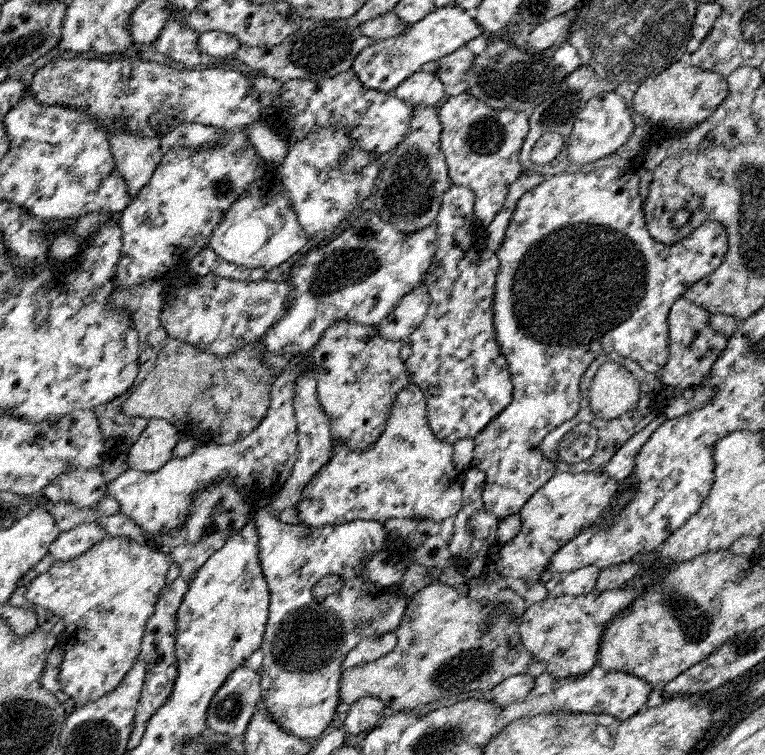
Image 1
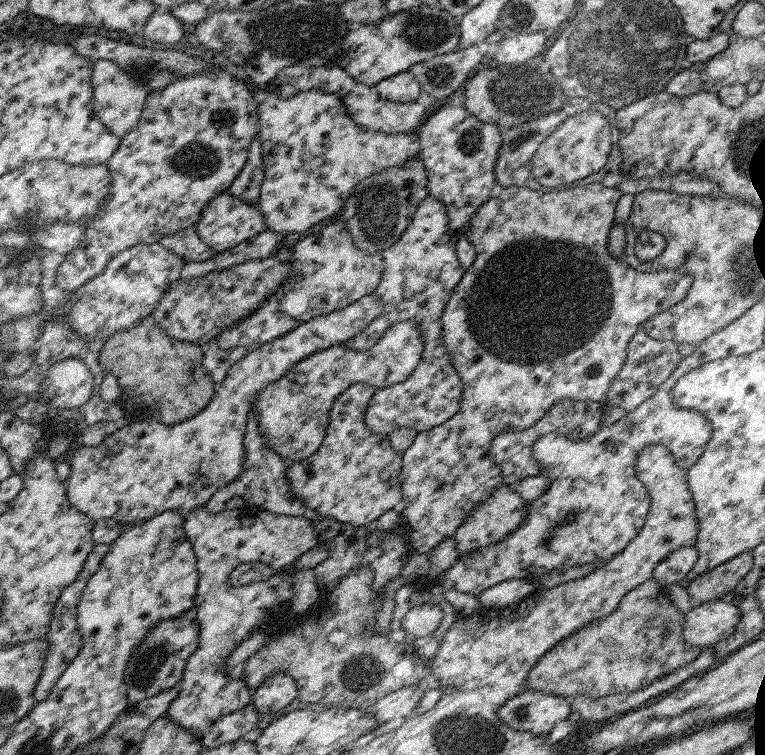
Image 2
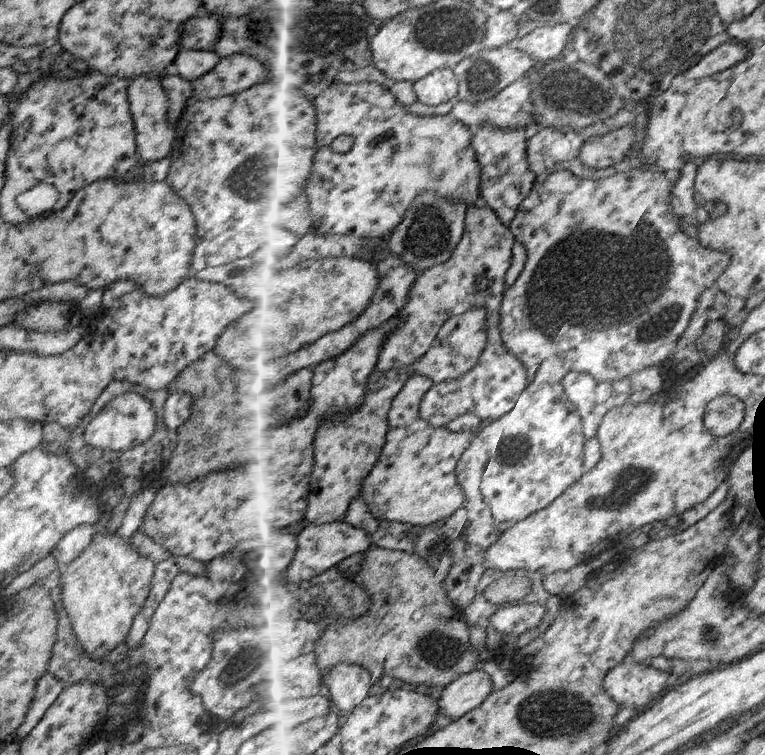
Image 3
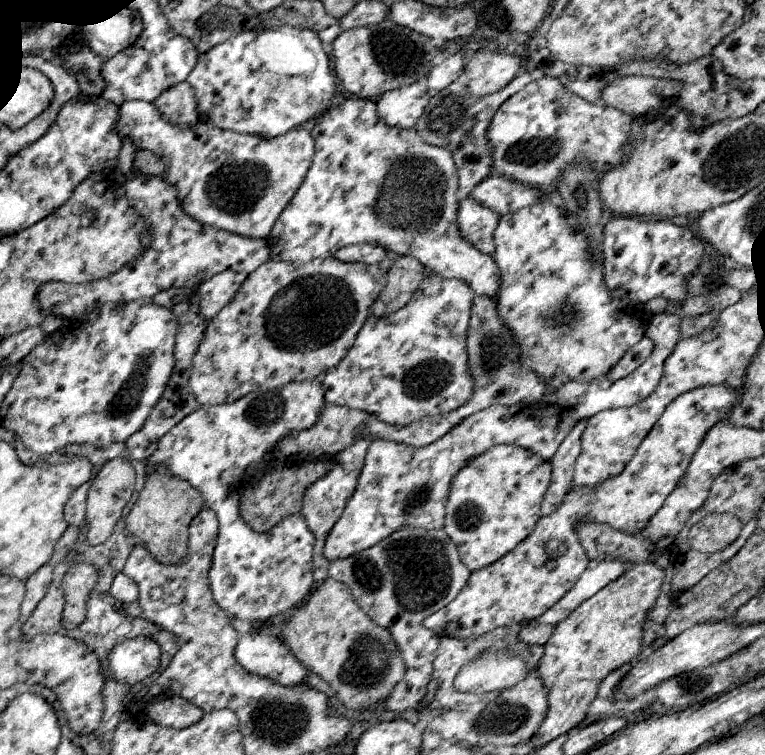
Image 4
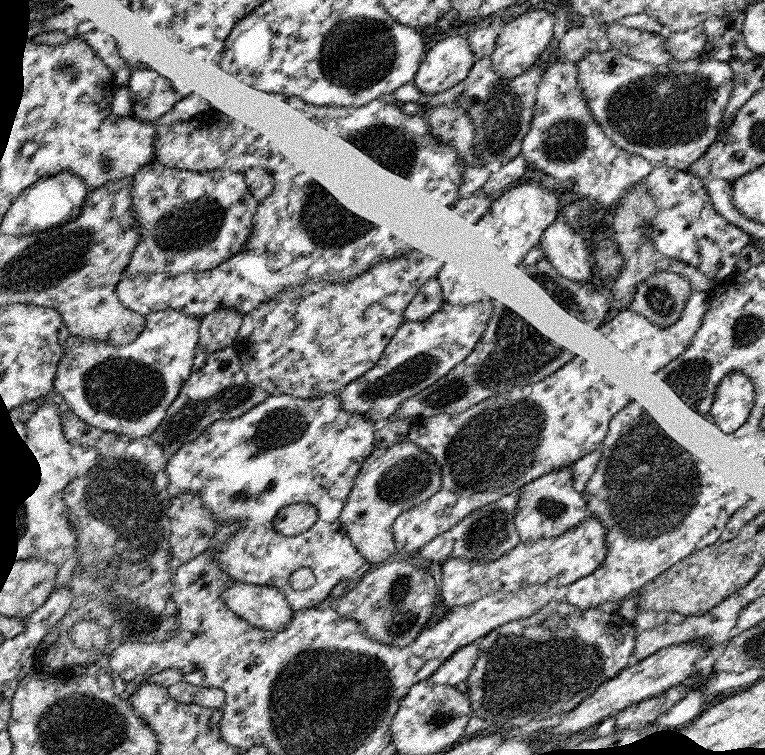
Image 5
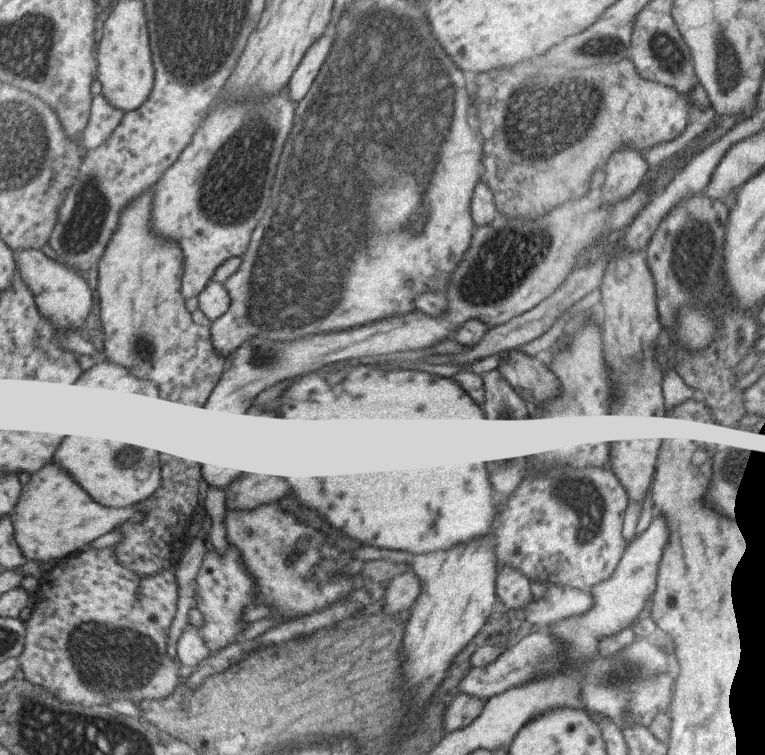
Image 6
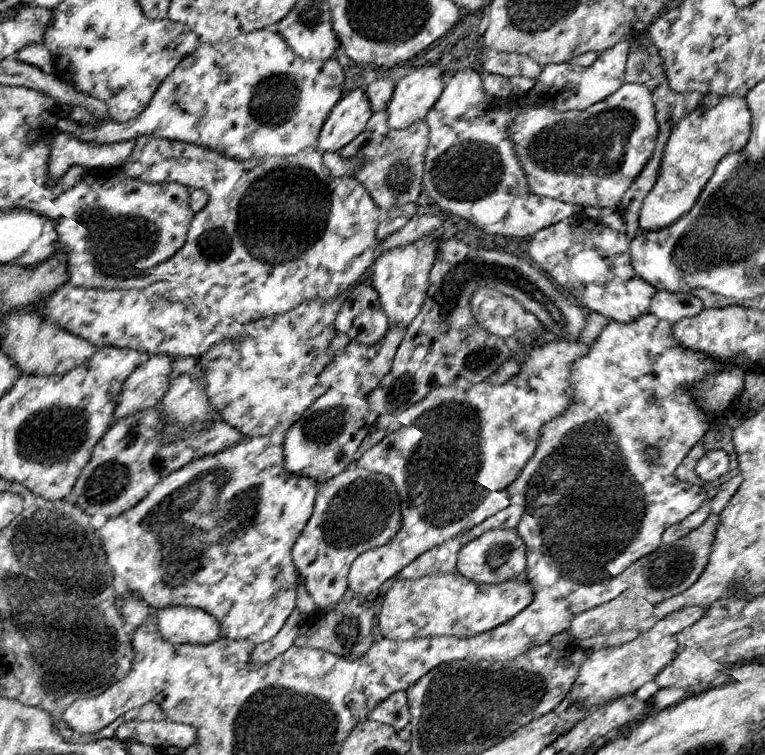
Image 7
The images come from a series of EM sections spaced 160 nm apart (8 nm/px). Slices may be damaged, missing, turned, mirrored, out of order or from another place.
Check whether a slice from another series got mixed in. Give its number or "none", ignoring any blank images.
6

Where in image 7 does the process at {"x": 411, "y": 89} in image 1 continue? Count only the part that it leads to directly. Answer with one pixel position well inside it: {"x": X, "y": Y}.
{"x": 345, "y": 124}

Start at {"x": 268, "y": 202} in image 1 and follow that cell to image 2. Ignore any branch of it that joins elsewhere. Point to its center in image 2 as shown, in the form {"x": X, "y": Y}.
{"x": 228, "y": 221}

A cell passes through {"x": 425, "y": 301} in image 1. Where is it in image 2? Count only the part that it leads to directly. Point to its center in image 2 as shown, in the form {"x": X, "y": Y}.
{"x": 147, "y": 467}

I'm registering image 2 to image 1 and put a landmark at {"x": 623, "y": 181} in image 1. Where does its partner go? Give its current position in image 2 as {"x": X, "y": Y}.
{"x": 597, "y": 202}

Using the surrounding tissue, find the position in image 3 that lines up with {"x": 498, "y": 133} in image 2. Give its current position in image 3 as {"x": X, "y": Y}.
{"x": 544, "y": 125}

